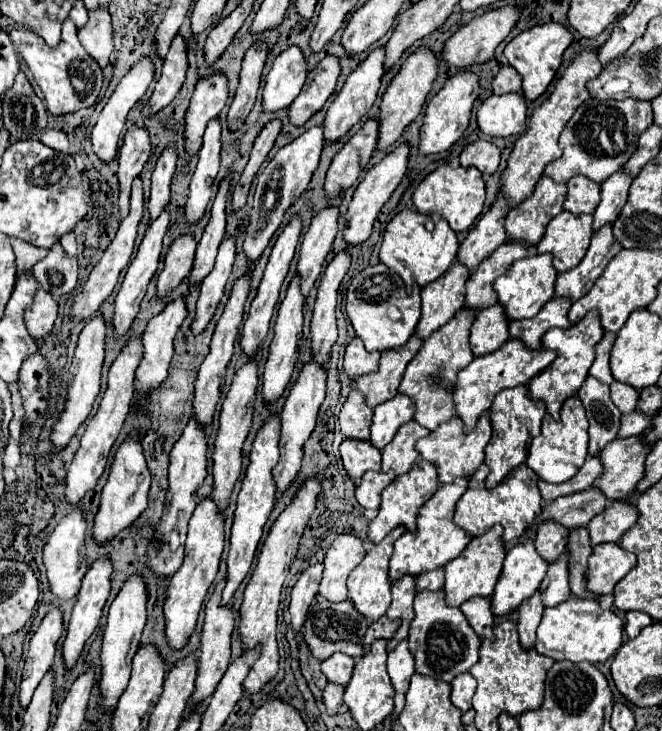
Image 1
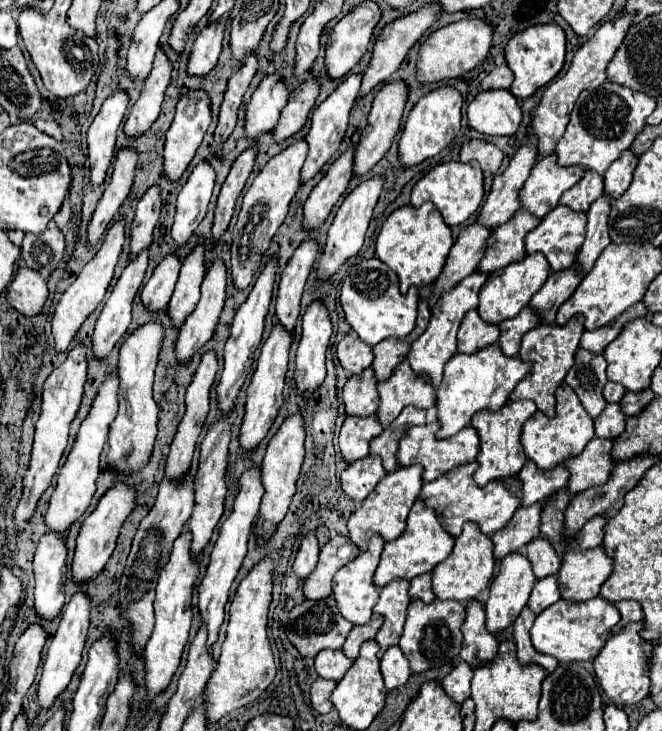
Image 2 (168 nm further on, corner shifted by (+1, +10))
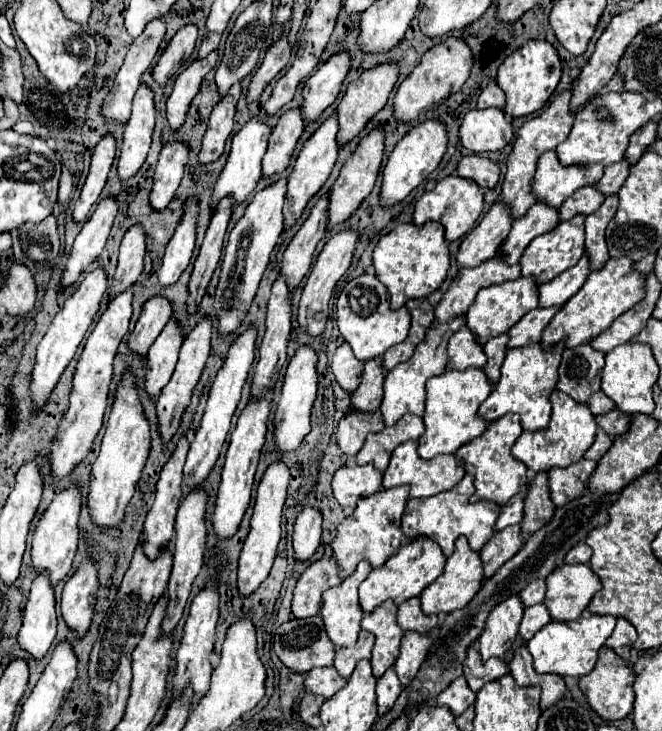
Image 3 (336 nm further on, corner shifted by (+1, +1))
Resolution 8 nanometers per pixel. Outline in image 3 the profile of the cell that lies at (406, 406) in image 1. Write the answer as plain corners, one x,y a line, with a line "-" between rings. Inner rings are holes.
456,316
452,322
444,322
444,324
432,324
424,336
424,340
416,346
414,356
398,366
394,366
388,374
386,374
386,382
384,382
384,400
382,400
382,416
386,426
394,426
404,414
412,412
416,416
424,414
424,402
426,402
426,380
432,376
438,376
446,370
446,342
450,340
450,334
458,332
460,328
464,328
466,322
462,316

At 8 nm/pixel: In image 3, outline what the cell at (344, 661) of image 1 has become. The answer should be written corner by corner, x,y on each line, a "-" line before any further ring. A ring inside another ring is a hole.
314,668
306,674
304,686
310,694
320,694
324,698
330,698
338,690
346,686
346,678
342,678
334,668

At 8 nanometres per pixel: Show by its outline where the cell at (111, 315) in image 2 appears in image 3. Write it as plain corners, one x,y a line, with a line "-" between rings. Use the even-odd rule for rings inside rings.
132,290
122,292
118,298
114,298
106,312
96,322
94,330
90,332
86,346
82,350
82,356
76,364
74,380
72,380
72,392
68,396
68,410
60,418
58,434
54,438
54,446
50,448
50,478
52,482
68,476
90,452
92,442
102,426
102,416
108,402
110,392
110,380
112,380
112,360
116,356
116,348
122,342
124,334
128,332
128,322
132,316

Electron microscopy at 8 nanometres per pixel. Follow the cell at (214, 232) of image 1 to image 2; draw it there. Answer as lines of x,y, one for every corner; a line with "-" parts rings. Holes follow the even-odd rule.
200,239
198,245
192,249
192,253
182,263
180,277
178,277
174,295
168,305
174,327
180,327
184,323
186,315
190,315
190,311
196,307
196,303
200,299
200,285
202,285
204,271
206,271
204,251
206,251
204,239

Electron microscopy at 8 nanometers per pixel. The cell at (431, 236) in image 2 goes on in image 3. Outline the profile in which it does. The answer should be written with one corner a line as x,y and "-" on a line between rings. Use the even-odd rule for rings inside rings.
426,222
424,226
400,224
390,234
382,236
374,248
376,278
388,288
392,310
402,308
410,298
430,296
446,280
448,266
448,242
438,222

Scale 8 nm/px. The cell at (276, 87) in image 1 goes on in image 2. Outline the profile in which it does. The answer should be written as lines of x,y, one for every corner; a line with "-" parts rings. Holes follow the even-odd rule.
280,73
266,75
258,89
254,91
248,107
246,107
246,135
248,139
256,139
260,133
272,131
278,123
280,111
288,101
288,87

